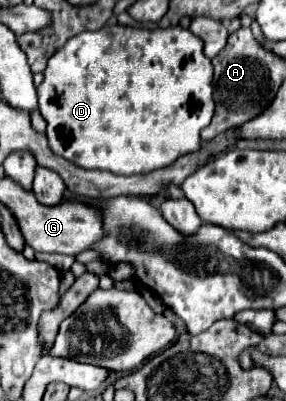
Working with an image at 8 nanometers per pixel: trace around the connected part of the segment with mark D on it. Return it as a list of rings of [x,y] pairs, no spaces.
[[[113,25],[113,27],[103,27],[93,33],[81,33],[69,39],[63,47],[59,47],[47,63],[47,69],[43,71],[45,79],[37,87],[37,97],[39,97],[39,109],[43,119],[47,121],[47,139],[49,147],[55,155],[65,157],[67,161],[75,163],[77,167],[83,169],[103,169],[113,175],[135,175],[135,173],[149,173],[161,167],[167,167],[173,163],[173,159],[197,151],[201,139],[199,133],[211,123],[213,117],[213,87],[211,87],[211,71],[213,65],[211,61],[203,55],[203,43],[189,31],[179,25],[167,27],[167,29],[135,29],[135,27],[125,27],[125,25]]]

